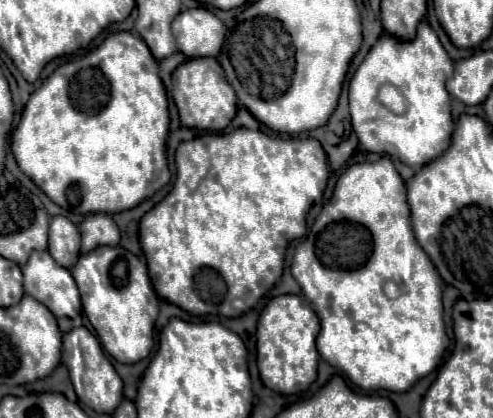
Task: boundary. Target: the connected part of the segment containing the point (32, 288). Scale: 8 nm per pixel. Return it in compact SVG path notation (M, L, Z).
M32 252L24 272L24 292L46 304L54 316L78 318L82 314L80 294L70 270L54 262L50 252Z

